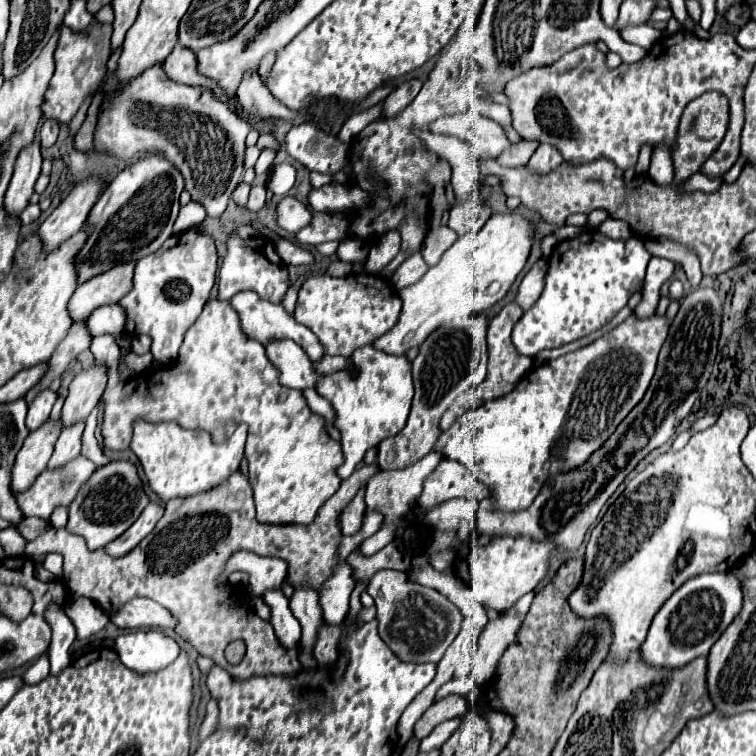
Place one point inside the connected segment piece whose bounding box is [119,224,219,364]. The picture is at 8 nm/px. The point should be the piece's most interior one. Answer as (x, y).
(170, 288)

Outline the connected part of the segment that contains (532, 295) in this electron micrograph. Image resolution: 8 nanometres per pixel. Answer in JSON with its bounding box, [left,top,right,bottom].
[515,256,548,310]

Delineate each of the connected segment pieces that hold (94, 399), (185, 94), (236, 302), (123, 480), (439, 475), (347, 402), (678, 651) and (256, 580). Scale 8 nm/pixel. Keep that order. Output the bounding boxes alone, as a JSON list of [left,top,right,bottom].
[[61,362,107,424],[95,64,249,218],[231,292,323,362],[67,460,149,550],[417,460,491,514],[315,344,413,480],[641,572,743,668],[219,550,287,596]]

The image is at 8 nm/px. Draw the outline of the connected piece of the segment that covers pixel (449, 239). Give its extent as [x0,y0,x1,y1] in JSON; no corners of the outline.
[420,225,457,268]

